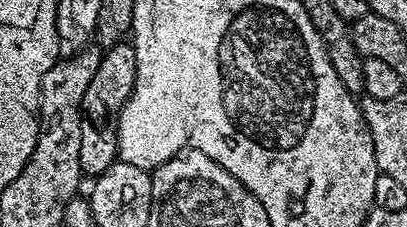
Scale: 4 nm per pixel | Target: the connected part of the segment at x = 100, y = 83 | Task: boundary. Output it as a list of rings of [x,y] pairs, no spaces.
[[[128,40],[104,50],[99,63],[99,71],[91,78],[87,87],[87,95],[83,95],[81,104],[81,134],[79,135],[79,163],[82,174],[96,179],[107,167],[118,160],[117,156],[117,124],[121,108],[127,103],[137,78],[137,60],[132,44]]]

